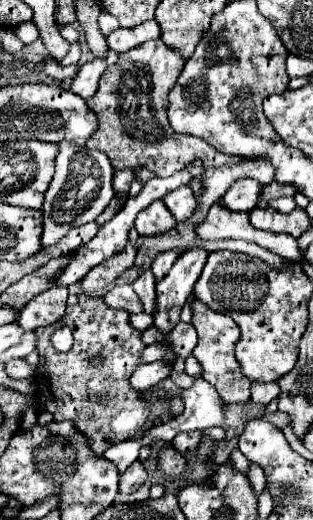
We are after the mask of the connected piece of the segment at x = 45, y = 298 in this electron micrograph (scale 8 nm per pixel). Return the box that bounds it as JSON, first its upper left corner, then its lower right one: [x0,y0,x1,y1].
[17,287,67,331]

